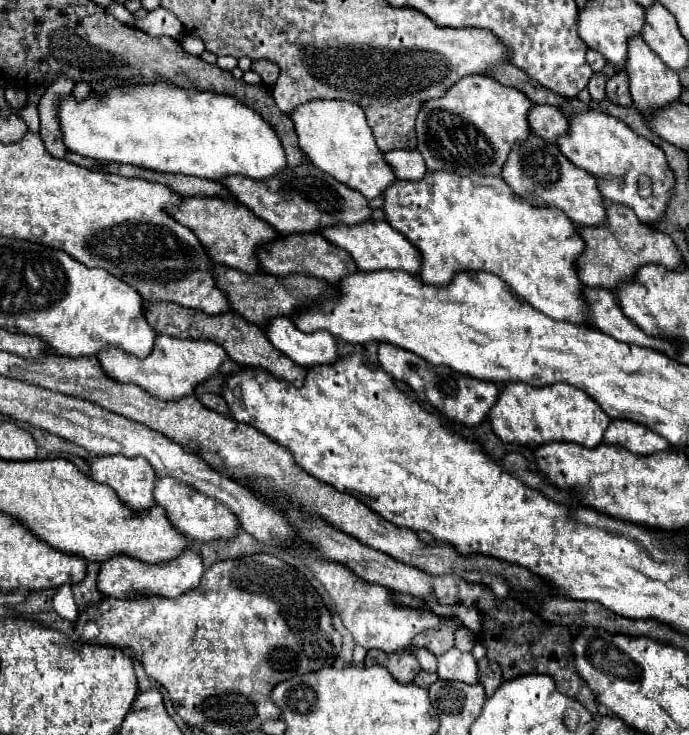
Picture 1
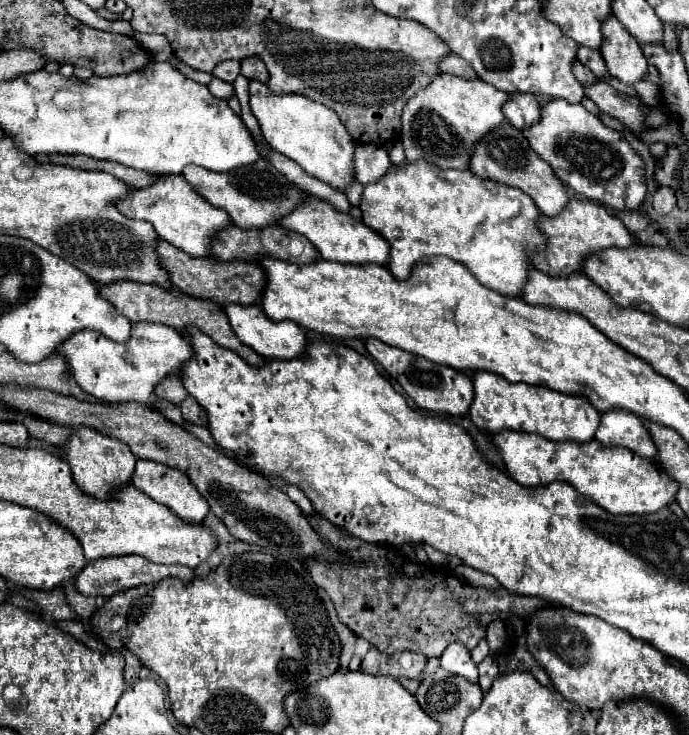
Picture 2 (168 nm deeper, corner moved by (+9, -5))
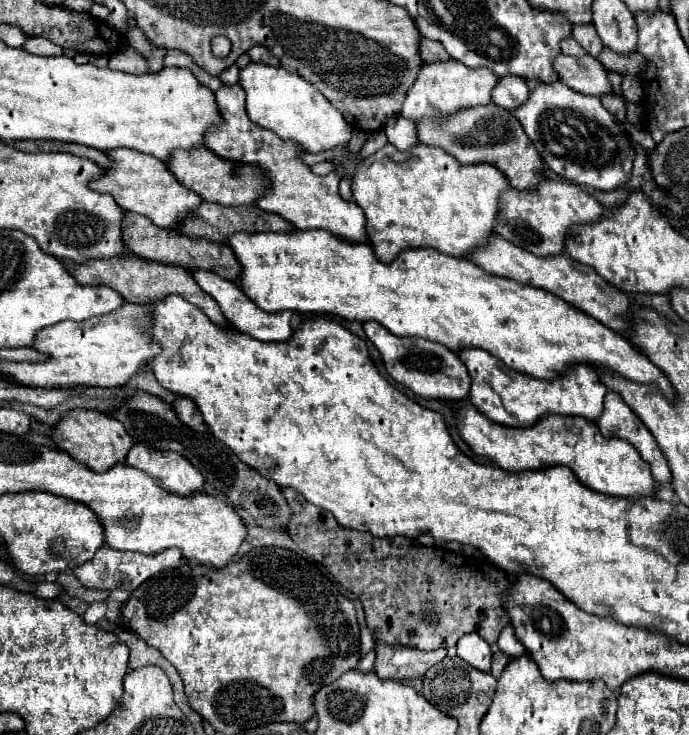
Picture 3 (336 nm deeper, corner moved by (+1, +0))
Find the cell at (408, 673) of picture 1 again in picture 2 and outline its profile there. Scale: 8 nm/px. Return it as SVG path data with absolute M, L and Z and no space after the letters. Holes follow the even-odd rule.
M370 647L366 657L362 659L360 669L370 675L390 675L396 679L402 679L402 677L418 679L424 663L426 663L426 657L420 653L402 651L394 655L382 655L376 647Z

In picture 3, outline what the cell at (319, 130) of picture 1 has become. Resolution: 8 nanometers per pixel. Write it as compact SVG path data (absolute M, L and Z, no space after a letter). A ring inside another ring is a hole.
M250 62L240 70L238 82L246 92L248 118L266 130L272 130L282 140L296 140L308 152L320 152L346 144L352 136L352 126L346 118L334 110L334 106L310 82L292 70Z

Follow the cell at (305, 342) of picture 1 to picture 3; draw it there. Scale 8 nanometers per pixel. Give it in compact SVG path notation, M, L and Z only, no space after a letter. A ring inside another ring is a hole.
M188 270L188 272L194 276L196 284L218 302L224 318L228 320L228 324L232 328L236 328L236 330L240 330L244 334L250 334L252 338L262 340L262 342L286 342L292 336L294 330L292 330L292 314L290 314L290 310L282 310L282 314L264 312L258 306L254 306L252 300L246 298L246 294L240 290L240 286L236 282L230 282L226 278L218 278L218 274L210 274L208 270Z

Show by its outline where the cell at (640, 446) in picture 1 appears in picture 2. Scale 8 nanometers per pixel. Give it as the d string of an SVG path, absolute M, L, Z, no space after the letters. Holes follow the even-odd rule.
M628 411L602 413L596 439L606 447L626 447L646 459L654 459L658 453L644 421Z

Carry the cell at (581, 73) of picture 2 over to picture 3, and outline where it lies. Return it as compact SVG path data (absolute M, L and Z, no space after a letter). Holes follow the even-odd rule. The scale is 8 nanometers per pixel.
M564 38L560 50L562 50L562 54L566 54L566 56L574 56L574 58L580 58L580 56L586 54L584 48L582 48L578 42L574 42L574 38Z

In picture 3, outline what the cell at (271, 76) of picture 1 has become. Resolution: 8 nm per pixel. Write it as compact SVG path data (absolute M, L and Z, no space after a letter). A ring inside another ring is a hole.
M254 46L248 50L248 56L252 62L262 62L262 64L268 64L268 66L280 66L278 58L274 58L270 54L270 50L266 50L266 46Z

